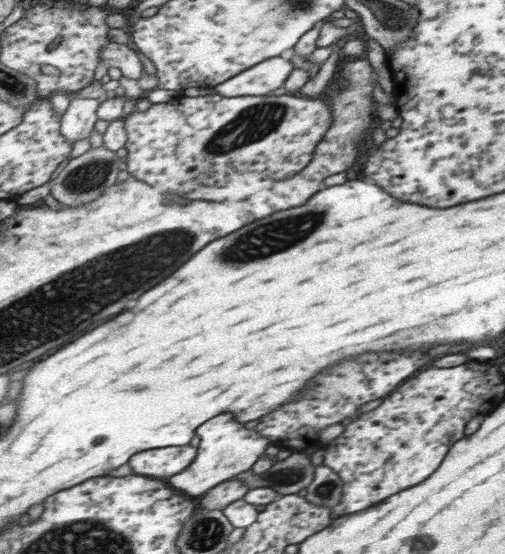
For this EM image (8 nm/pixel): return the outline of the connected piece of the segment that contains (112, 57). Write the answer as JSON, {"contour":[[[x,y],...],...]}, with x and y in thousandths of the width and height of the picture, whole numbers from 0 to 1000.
{"contour":[[[216,76],[200,90],[200,101],[204,101],[204,108],[216,112],[216,119],[232,119],[250,141],[275,144],[279,137],[285,137],[283,116],[263,81]]]}

